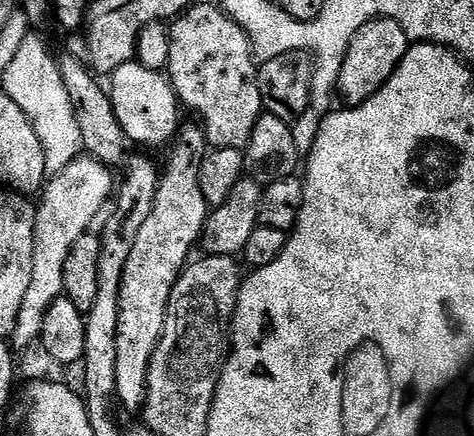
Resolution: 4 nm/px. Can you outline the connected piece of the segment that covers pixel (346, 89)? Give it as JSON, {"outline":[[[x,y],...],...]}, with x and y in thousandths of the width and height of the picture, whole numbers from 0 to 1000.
{"outline":[[[797,39],[791,48],[772,48],[745,80],[745,89],[732,110],[728,144],[719,154],[715,174],[715,202],[711,206],[717,225],[726,222],[734,243],[747,245],[770,236],[829,172],[829,163],[846,144],[863,110],[859,69],[846,64],[829,44]]]}

